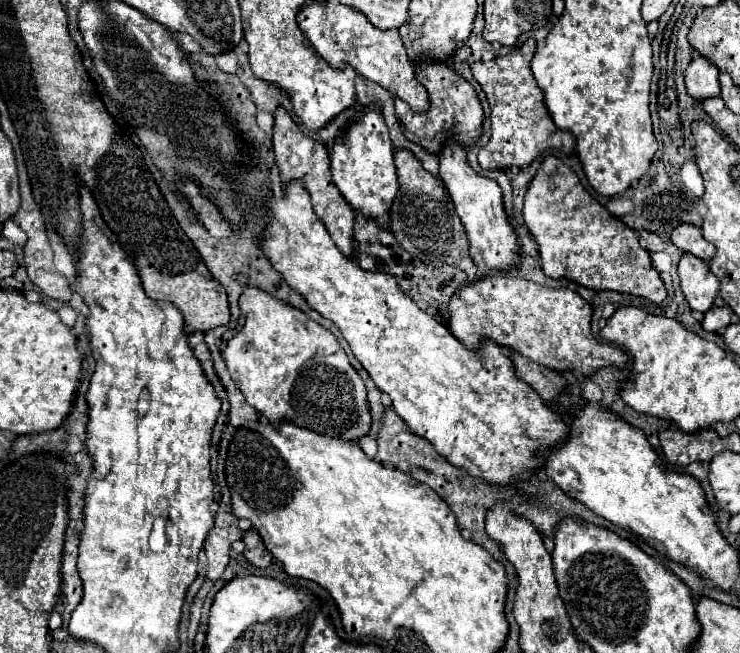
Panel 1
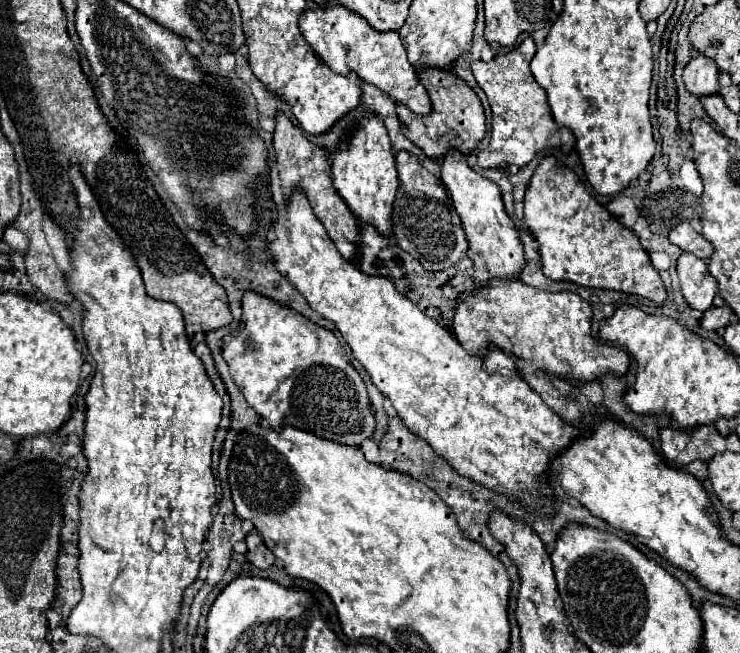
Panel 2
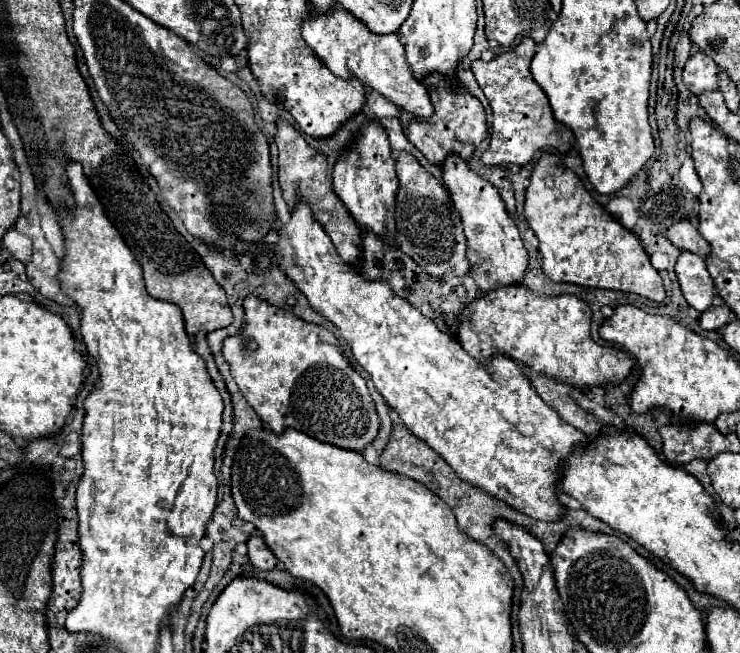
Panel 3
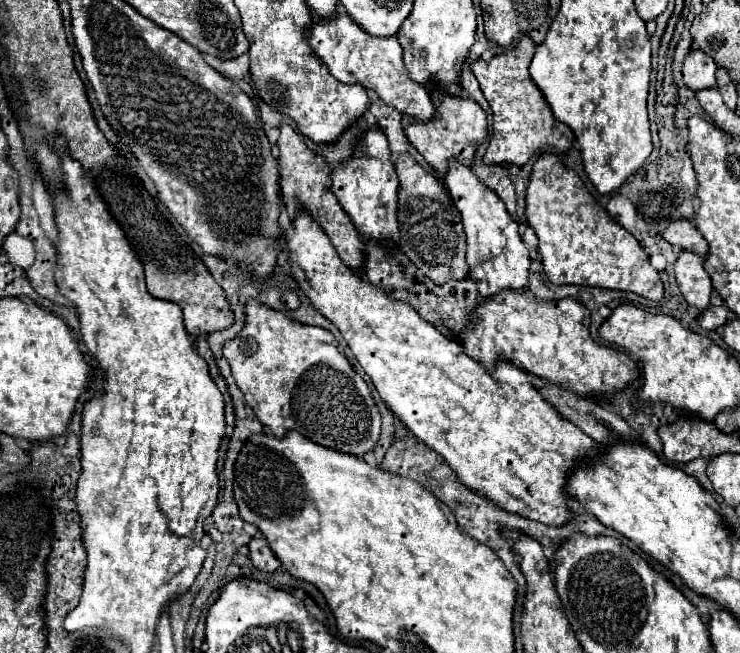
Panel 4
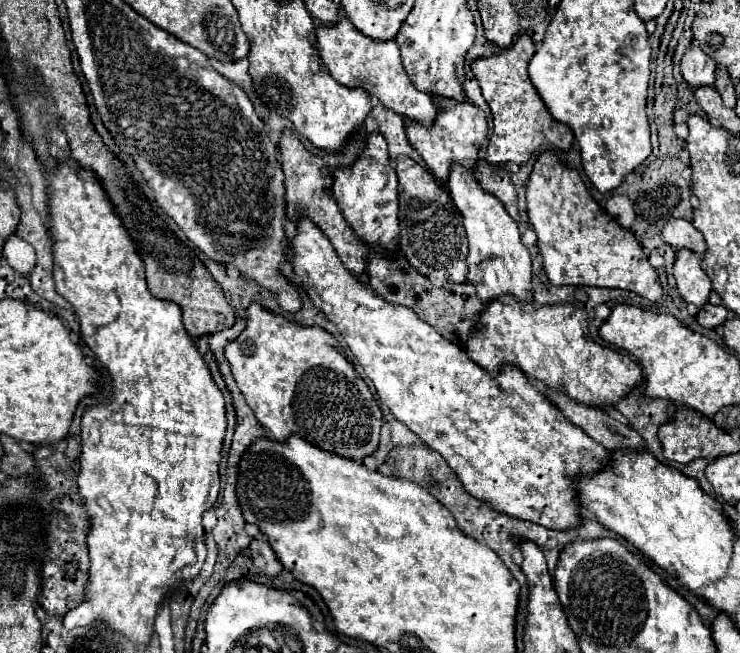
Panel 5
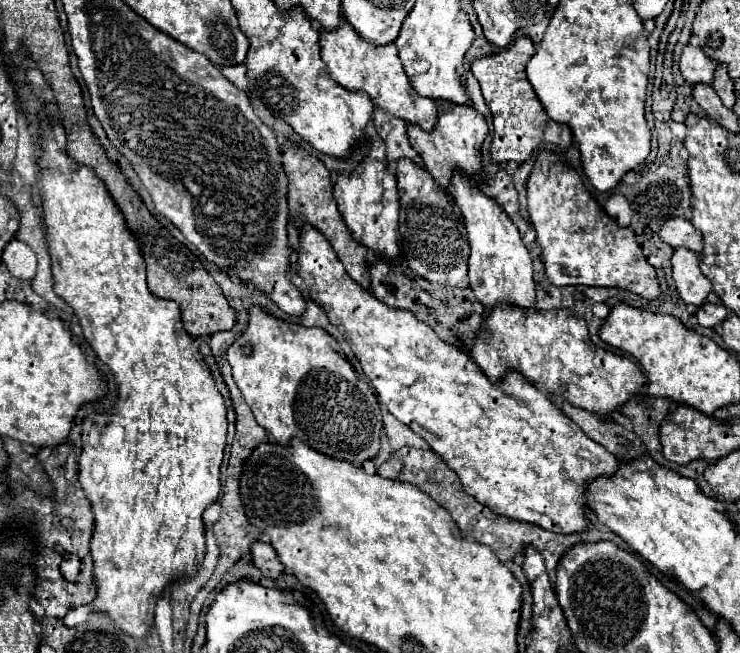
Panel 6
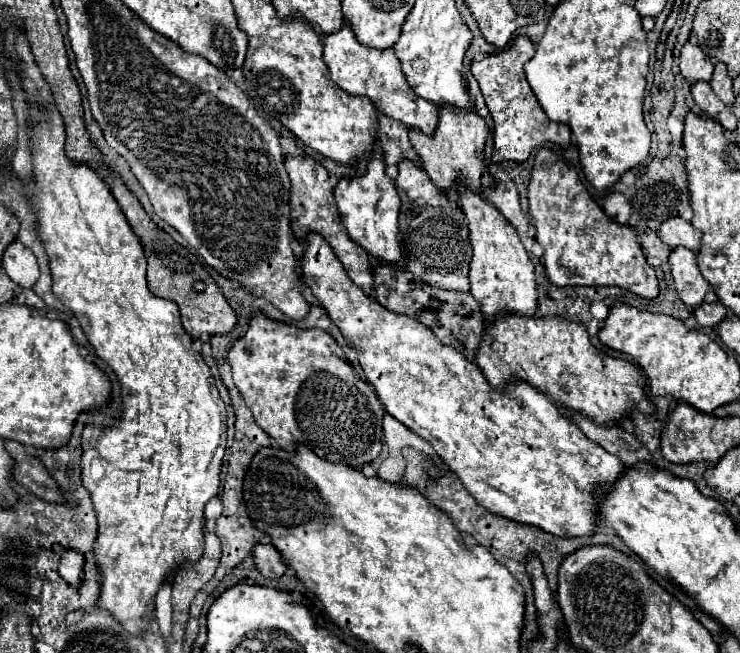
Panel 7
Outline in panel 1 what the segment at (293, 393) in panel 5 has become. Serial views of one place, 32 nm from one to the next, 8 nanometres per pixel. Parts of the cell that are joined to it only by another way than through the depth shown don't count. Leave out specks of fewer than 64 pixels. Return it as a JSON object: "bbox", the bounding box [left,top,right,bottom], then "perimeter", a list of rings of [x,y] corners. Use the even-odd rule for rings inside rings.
{"bbox":[222,288,370,442],"perimeter":[[[256,288],[242,292],[240,310],[238,330],[222,342],[222,358],[252,408],[274,426],[290,422],[348,442],[358,442],[370,432],[366,386],[330,330]]]}

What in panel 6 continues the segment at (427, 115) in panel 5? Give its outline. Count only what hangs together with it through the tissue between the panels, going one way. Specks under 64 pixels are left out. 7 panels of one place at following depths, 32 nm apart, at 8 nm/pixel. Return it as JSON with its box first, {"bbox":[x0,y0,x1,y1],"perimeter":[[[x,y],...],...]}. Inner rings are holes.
{"bbox":[320,22,438,132],"perimeter":[[[342,22],[338,30],[322,30],[320,32],[320,46],[322,46],[322,60],[328,66],[328,74],[336,84],[350,92],[366,92],[378,108],[386,110],[388,114],[408,122],[416,124],[422,130],[430,132],[436,126],[438,114],[436,114],[436,104],[430,98],[424,98],[416,94],[410,88],[408,76],[402,70],[398,52],[394,44],[388,46],[374,46],[366,44],[352,28],[348,22]]]}

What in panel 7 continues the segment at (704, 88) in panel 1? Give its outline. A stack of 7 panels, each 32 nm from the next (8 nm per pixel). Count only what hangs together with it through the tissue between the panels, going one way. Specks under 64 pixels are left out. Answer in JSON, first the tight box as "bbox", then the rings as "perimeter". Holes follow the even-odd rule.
{"bbox":[680,42,714,82],"perimeter":[[[686,42],[680,52],[680,72],[688,82],[704,80],[710,82],[714,70],[714,62],[700,50],[700,46]]]}

